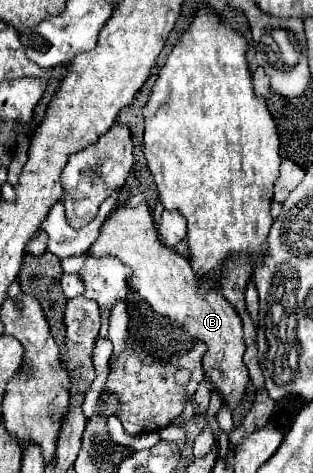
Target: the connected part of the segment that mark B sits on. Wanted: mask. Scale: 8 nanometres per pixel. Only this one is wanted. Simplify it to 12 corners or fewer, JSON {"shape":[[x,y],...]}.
{"shape":[[148,205],[118,207],[90,255],[134,273],[154,313],[208,347],[204,379],[234,411],[248,387],[240,315],[198,293]]}

